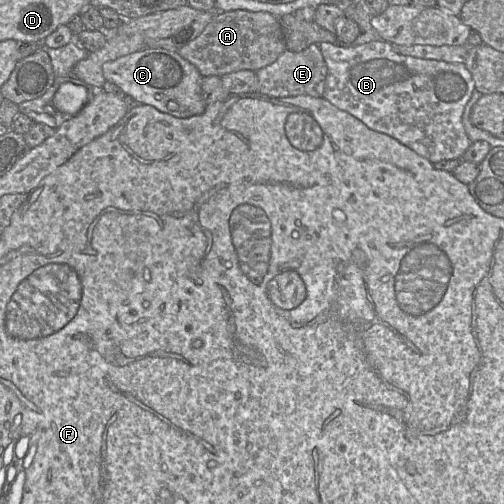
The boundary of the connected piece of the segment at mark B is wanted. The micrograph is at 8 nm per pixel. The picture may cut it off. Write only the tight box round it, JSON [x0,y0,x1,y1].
[319,40,475,164]

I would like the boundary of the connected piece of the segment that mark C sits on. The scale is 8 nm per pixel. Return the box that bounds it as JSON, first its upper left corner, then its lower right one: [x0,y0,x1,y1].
[102,48,206,117]

